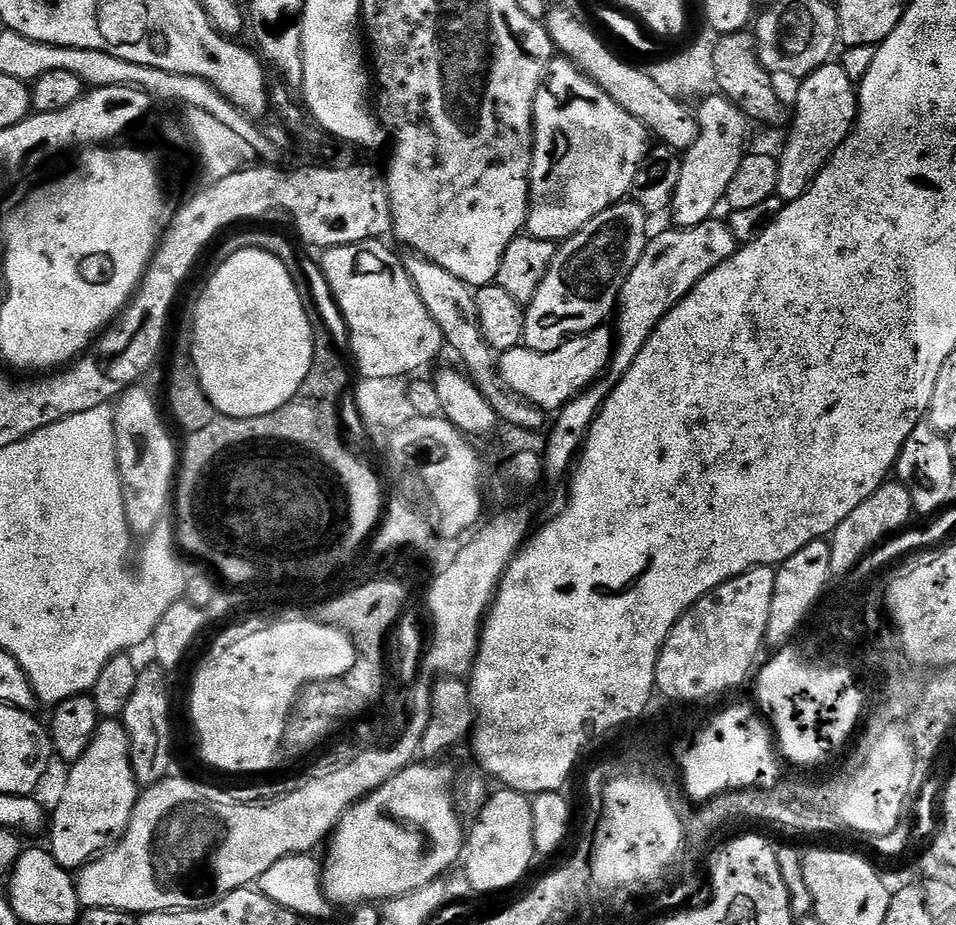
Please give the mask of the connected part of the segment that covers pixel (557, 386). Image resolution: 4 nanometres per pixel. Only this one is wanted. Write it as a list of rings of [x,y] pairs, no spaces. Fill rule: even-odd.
[[[611,327],[592,328],[580,336],[573,336],[562,346],[549,352],[535,352],[523,346],[511,348],[498,356],[498,375],[501,384],[516,396],[521,396],[545,414],[555,414],[571,400],[601,379],[612,359],[614,332]]]

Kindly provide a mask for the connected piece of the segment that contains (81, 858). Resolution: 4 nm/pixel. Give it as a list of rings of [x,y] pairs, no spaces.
[[[116,718],[103,719],[82,758],[71,761],[64,789],[56,809],[50,812],[52,845],[50,851],[58,866],[79,870],[105,853],[124,837],[138,799],[138,785],[132,773],[130,742],[123,723]]]

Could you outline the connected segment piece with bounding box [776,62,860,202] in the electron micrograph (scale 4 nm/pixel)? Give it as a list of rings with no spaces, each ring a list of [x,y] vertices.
[[[829,62],[815,68],[799,81],[800,89],[796,92],[796,117],[792,120],[792,133],[784,144],[784,153],[779,153],[778,186],[776,195],[781,200],[797,200],[816,180],[816,176],[828,164],[828,160],[842,146],[842,142],[852,133],[856,126],[856,118],[860,110],[857,85],[842,70],[839,62]]]

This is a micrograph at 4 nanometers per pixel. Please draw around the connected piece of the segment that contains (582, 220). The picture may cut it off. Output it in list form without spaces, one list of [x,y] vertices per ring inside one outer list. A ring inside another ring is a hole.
[[[553,58],[548,64],[546,76],[532,107],[535,140],[532,146],[532,175],[528,185],[526,232],[539,240],[563,242],[586,226],[590,218],[611,204],[620,203],[631,193],[636,169],[648,155],[650,133],[638,117],[624,110],[571,60]]]

